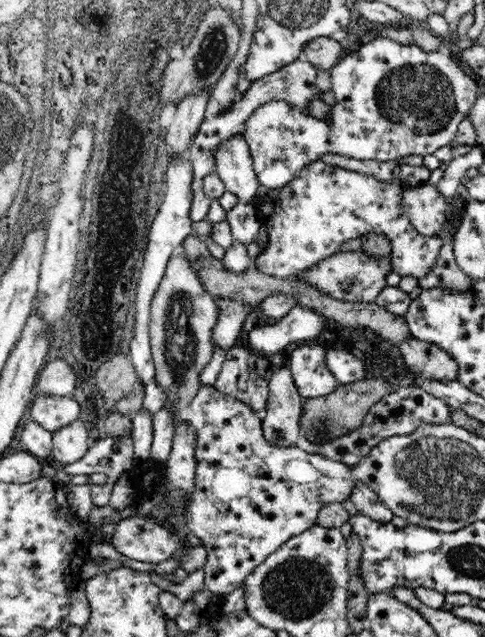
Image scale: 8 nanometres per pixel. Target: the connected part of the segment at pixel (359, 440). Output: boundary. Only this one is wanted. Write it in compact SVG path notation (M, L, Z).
M418 386L399 387L396 391L390 392L372 405L362 419L360 427L356 427L356 431L350 431L348 435L340 435L338 439L325 440L320 446L312 446L310 450L312 453L318 453L327 459L353 466L358 464L365 455L368 455L368 452L377 447L384 439L393 436L411 435L416 431L416 427L422 424L450 423L451 409L445 400L434 397L434 395L418 388Z

